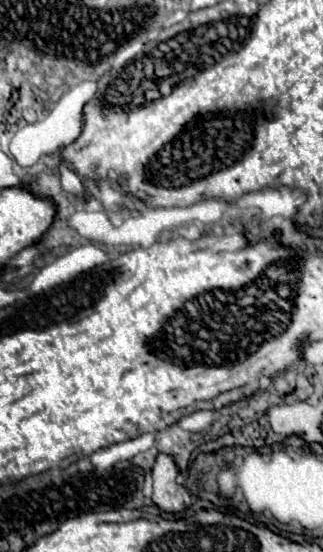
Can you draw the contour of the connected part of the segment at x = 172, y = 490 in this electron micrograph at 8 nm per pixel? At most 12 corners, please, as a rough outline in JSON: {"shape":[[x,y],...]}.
{"shape":[[158,453],[152,501],[178,513],[192,503],[172,455]]}

